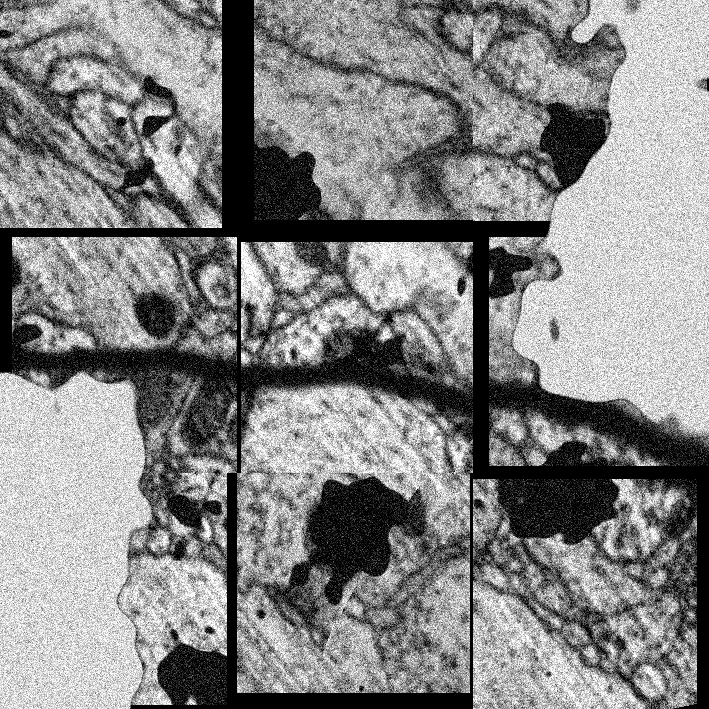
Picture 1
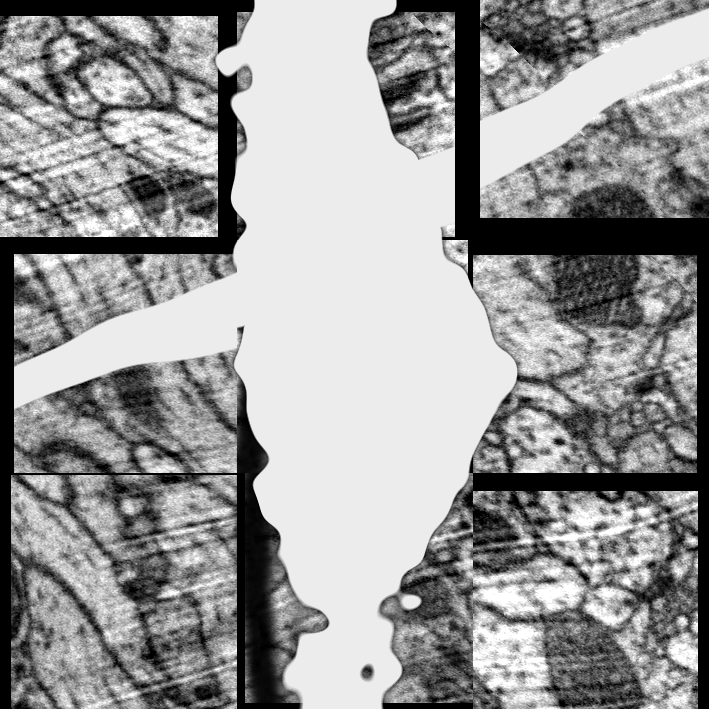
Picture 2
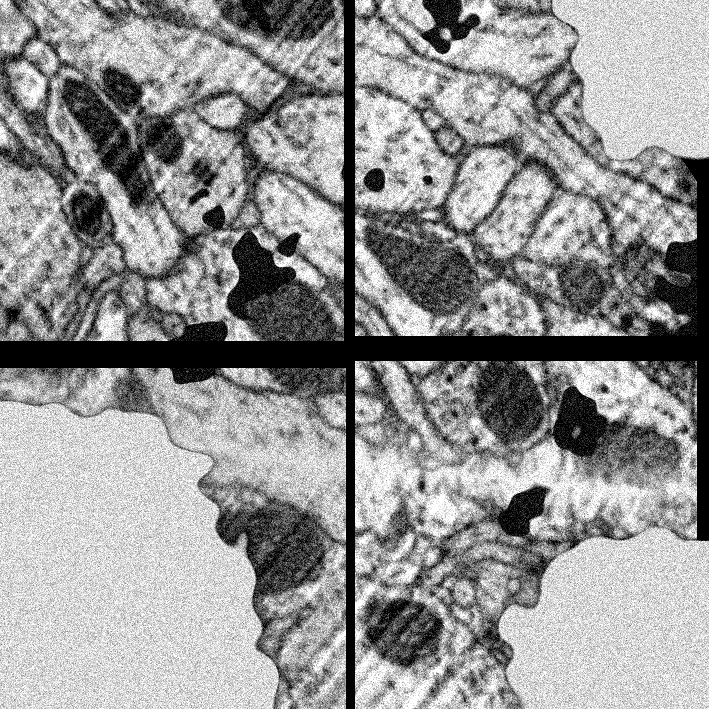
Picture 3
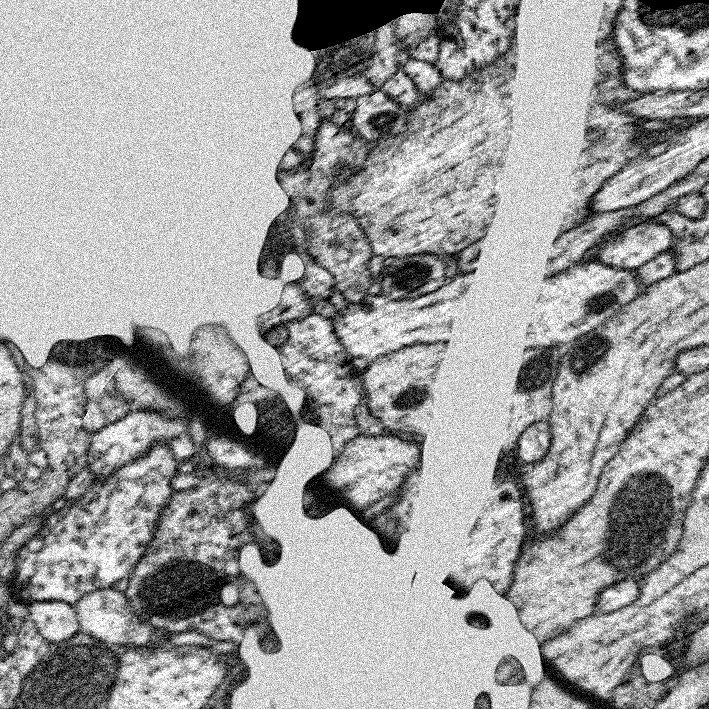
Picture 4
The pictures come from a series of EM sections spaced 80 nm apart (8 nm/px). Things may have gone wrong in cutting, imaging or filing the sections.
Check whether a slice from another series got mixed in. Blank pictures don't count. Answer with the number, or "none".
none

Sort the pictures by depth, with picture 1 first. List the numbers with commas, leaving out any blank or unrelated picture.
1, 2, 4, 3

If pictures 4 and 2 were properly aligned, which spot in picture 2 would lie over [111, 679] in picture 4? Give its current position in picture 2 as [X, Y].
[542, 640]

